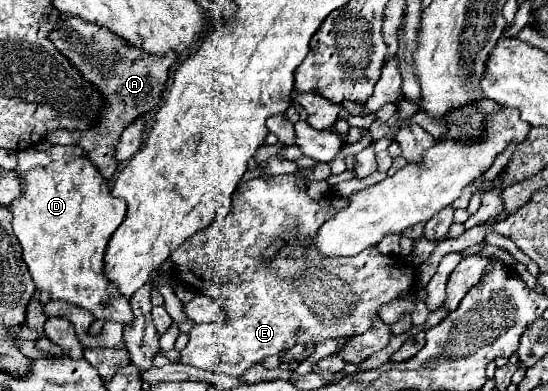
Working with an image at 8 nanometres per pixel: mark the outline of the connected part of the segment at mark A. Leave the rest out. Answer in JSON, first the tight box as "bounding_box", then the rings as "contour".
{"bounding_box":[46,18,174,180],"contour":[[[62,18],[62,24],[56,32],[52,32],[50,38],[60,52],[64,52],[66,58],[80,70],[80,74],[96,84],[104,96],[108,96],[108,108],[104,110],[104,116],[100,124],[88,132],[68,132],[68,130],[56,130],[48,132],[46,140],[50,144],[66,144],[66,146],[80,146],[86,150],[86,156],[90,162],[98,168],[98,172],[110,180],[114,170],[118,168],[118,162],[114,160],[114,146],[118,144],[118,138],[126,124],[130,120],[134,122],[144,112],[150,112],[158,102],[160,94],[164,90],[168,68],[174,62],[174,54],[168,54],[164,58],[156,58],[150,54],[144,54],[140,48],[128,48],[120,38],[112,36],[106,28],[98,28],[96,24],[84,24],[84,20],[78,18]]]}

